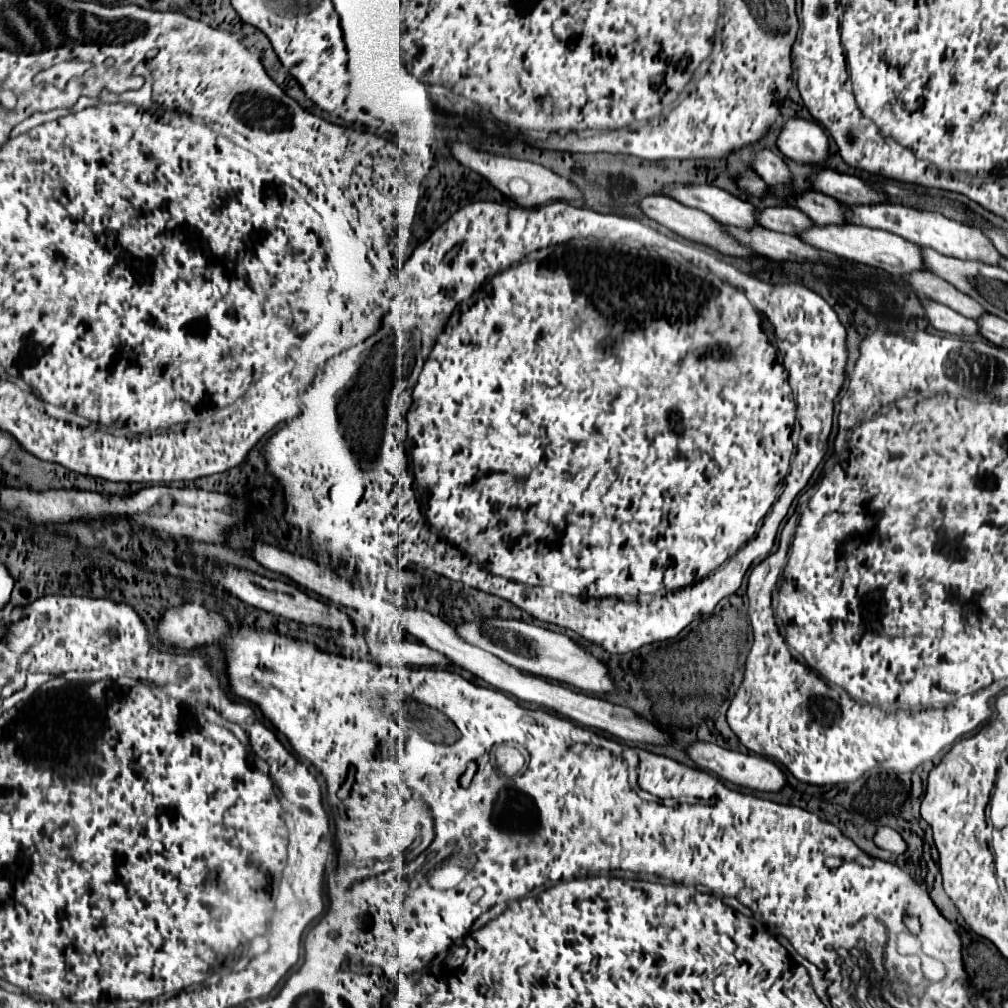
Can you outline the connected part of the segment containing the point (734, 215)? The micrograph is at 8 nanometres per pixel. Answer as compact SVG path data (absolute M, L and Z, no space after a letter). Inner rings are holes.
M668 185L666 195L670 195L672 199L680 201L686 207L694 207L694 209L700 209L700 211L712 215L714 219L718 219L724 225L734 225L734 227L742 227L742 229L760 227L758 217L756 217L758 209L748 199L734 197L732 193L728 193L720 187L714 187L714 185Z

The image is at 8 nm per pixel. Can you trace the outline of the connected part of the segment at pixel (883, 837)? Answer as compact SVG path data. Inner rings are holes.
M880 827L874 835L874 843L880 847L880 849L886 849L886 851L892 851L896 855L904 853L908 849L908 845L904 843L904 839L900 837L900 833L896 833L894 829L890 827Z

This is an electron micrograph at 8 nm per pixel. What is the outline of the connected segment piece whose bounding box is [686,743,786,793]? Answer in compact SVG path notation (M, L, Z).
M692 743L692 745L688 745L686 751L688 751L690 759L700 769L712 771L720 779L726 779L734 785L748 787L748 789L754 789L754 791L768 791L768 793L776 793L786 785L786 775L782 773L782 769L772 759L766 759L766 757L760 757L760 755L744 755L744 753L738 753L738 751L728 751L728 749L722 749L718 745L712 745L712 743Z

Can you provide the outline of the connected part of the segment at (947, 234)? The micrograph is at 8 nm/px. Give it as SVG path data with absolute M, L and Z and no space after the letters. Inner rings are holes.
M856 205L856 207L850 207L848 221L854 225L878 227L878 229L896 233L900 237L906 237L908 241L914 241L922 247L930 247L948 257L980 261L980 263L988 263L988 265L998 265L1002 259L1002 255L996 251L994 243L982 231L968 227L968 225L960 225L956 221L948 221L940 213L916 211L910 207L902 207L902 205Z

